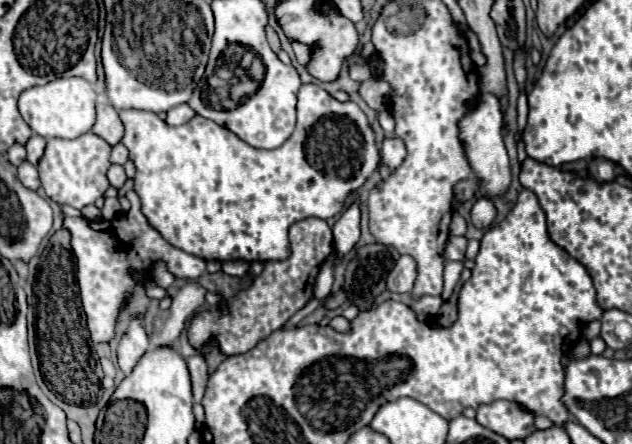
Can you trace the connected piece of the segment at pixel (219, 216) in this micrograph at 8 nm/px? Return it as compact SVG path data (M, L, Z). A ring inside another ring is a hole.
M303 84L299 88L297 98L299 98L299 102L297 102L297 126L295 126L293 134L287 138L287 142L283 146L275 148L275 150L257 150L257 148L251 148L241 138L237 138L233 132L229 132L227 128L223 128L223 126L219 126L219 124L215 124L215 122L211 122L207 118L201 118L201 116L195 116L193 120L189 120L183 126L169 126L163 120L159 120L159 116L153 114L153 112L121 110L119 112L119 118L125 124L125 136L123 136L121 142L127 146L129 158L135 162L135 168L137 168L137 174L133 178L135 192L141 198L143 214L147 216L147 220L151 222L151 226L157 228L161 232L161 236L167 242L171 242L173 246L183 248L185 252L195 254L195 256L199 256L203 260L219 260L219 262L227 262L227 260L267 262L267 260L285 260L285 258L289 258L289 254L291 254L291 250L289 250L289 226L295 224L295 222L299 222L299 220L305 220L309 216L327 220L327 218L339 214L343 210L343 204L345 204L347 196L353 190L361 188L363 182L373 174L373 170L379 164L379 150L377 150L377 144L375 144L375 134L373 134L371 126L367 124L365 114L359 110L357 104L353 104L353 102L337 102L335 98L331 98L317 84Z

